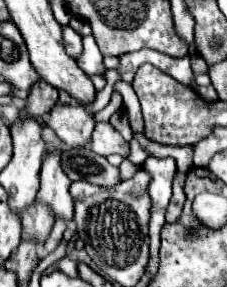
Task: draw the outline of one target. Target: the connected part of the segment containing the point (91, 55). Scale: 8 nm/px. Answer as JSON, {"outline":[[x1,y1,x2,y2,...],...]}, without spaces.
{"outline":[[85,36,85,38,83,38,83,48,85,48,83,56,81,56,81,60,77,60,79,66,81,66,81,70,83,70,85,74,89,74,89,76,93,76,93,74,103,74,103,72,105,72,103,54,99,52,99,48,97,48,97,44,95,44,95,38,93,38,93,36]]}

